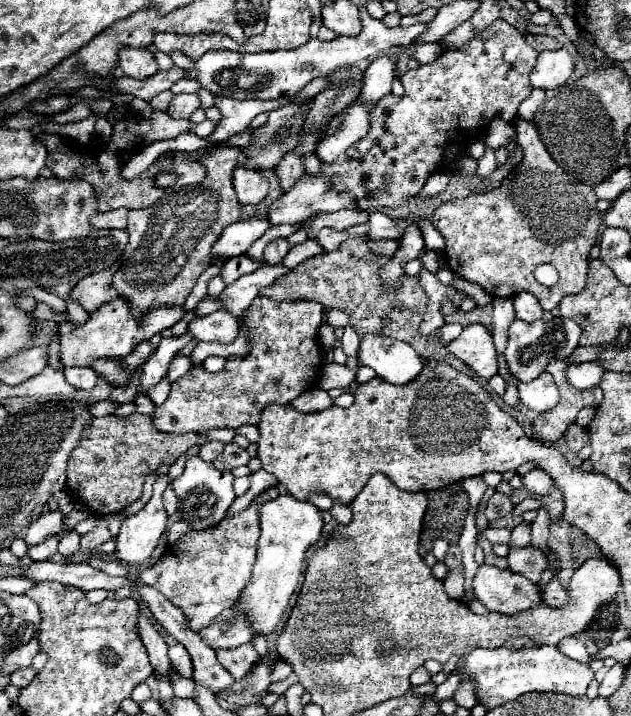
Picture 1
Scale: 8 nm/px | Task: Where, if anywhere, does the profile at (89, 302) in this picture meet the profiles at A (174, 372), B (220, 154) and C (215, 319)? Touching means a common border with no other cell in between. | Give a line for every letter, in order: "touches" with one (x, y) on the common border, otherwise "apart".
A: apart
B: touches (112, 282)
C: apart

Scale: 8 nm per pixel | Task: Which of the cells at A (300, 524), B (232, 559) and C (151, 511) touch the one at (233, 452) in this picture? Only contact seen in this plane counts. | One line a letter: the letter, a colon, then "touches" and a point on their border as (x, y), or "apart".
A: apart
B: apart
C: apart

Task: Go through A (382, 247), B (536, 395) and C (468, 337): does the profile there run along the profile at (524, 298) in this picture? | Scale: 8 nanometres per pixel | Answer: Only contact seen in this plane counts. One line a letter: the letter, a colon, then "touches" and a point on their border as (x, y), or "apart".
A: apart
B: apart
C: apart

